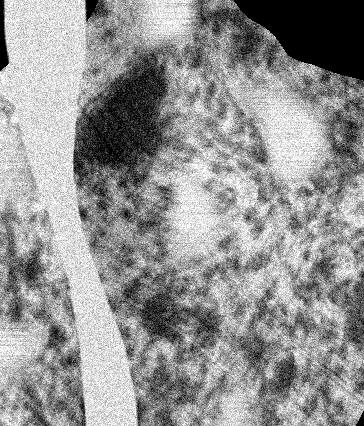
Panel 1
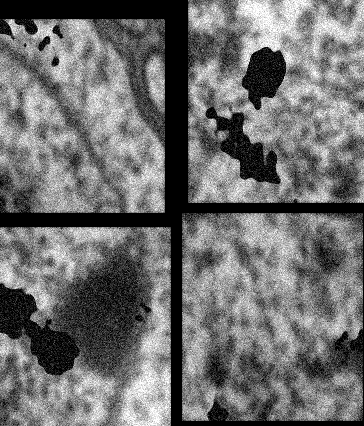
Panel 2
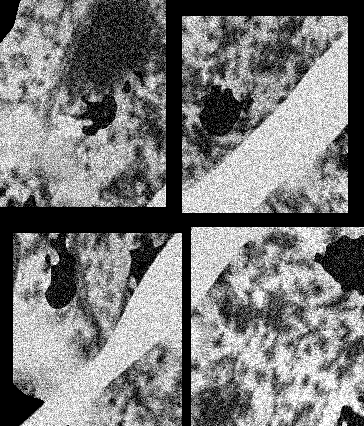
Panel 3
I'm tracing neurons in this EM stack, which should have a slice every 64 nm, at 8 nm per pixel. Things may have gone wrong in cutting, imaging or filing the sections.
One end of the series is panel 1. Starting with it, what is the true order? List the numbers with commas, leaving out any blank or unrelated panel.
1, 2, 3

